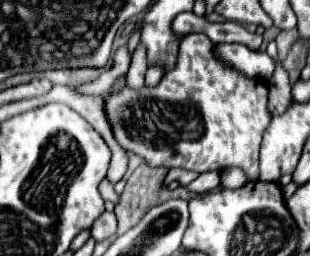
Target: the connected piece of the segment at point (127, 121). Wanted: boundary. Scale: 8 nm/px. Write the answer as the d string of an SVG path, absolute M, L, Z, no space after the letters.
M205 34L185 36L179 46L179 60L175 70L165 74L159 86L145 86L141 90L123 88L121 92L105 98L105 112L109 116L117 142L125 150L139 154L149 166L185 168L195 172L223 172L229 168L241 168L247 174L247 180L257 180L261 136L273 118L267 108L269 86L267 82L245 76L237 68L225 64L221 56L215 54L215 46L217 44L211 42Z

